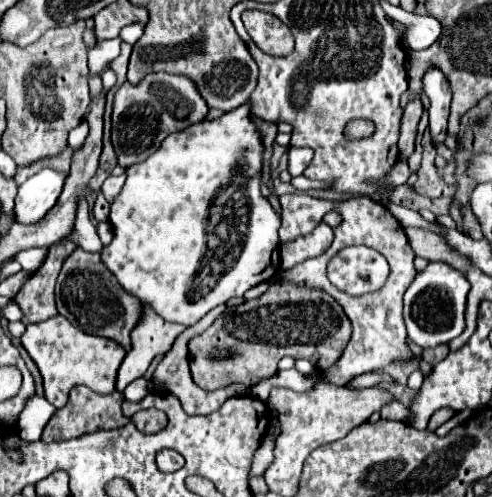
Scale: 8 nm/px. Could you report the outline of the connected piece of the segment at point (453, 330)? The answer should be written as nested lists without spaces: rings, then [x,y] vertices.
[[[430,260],[428,266],[416,274],[410,288],[404,294],[404,320],[408,328],[408,338],[422,348],[448,344],[452,338],[464,332],[464,312],[466,296],[470,284],[466,276],[446,262]]]

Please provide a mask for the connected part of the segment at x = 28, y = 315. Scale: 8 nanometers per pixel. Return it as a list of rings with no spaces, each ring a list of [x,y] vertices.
[[[56,242],[50,246],[46,262],[40,266],[40,272],[34,272],[28,282],[18,290],[14,296],[14,302],[22,310],[22,322],[42,322],[46,318],[52,318],[56,314],[54,304],[54,284],[58,278],[58,272],[62,268],[64,258],[74,250],[76,246],[72,242]]]

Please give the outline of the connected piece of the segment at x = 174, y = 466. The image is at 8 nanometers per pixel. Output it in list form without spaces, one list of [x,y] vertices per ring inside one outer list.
[[[160,450],[156,454],[156,464],[162,472],[176,472],[184,466],[184,458],[176,450]]]

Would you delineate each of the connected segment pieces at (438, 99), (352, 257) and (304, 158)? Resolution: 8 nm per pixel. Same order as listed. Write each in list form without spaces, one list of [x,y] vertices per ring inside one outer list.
[[[430,66],[424,74],[424,92],[430,98],[430,136],[432,142],[444,144],[446,140],[446,126],[448,126],[448,116],[450,116],[450,100],[452,100],[452,90],[450,82],[444,76],[444,72],[436,66]]]
[[[348,246],[328,264],[328,278],[346,294],[360,296],[378,290],[388,278],[386,258],[366,246]]]
[[[290,146],[288,149],[288,171],[293,177],[303,174],[313,158],[313,150]]]

